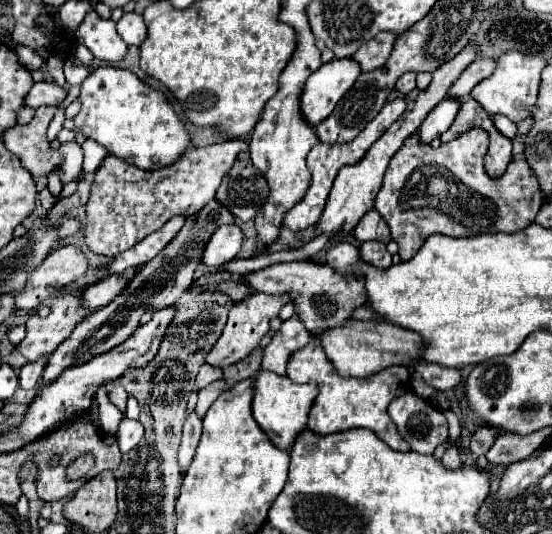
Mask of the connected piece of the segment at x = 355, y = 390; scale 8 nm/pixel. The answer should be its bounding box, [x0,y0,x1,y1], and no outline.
[287,339,411,451]

